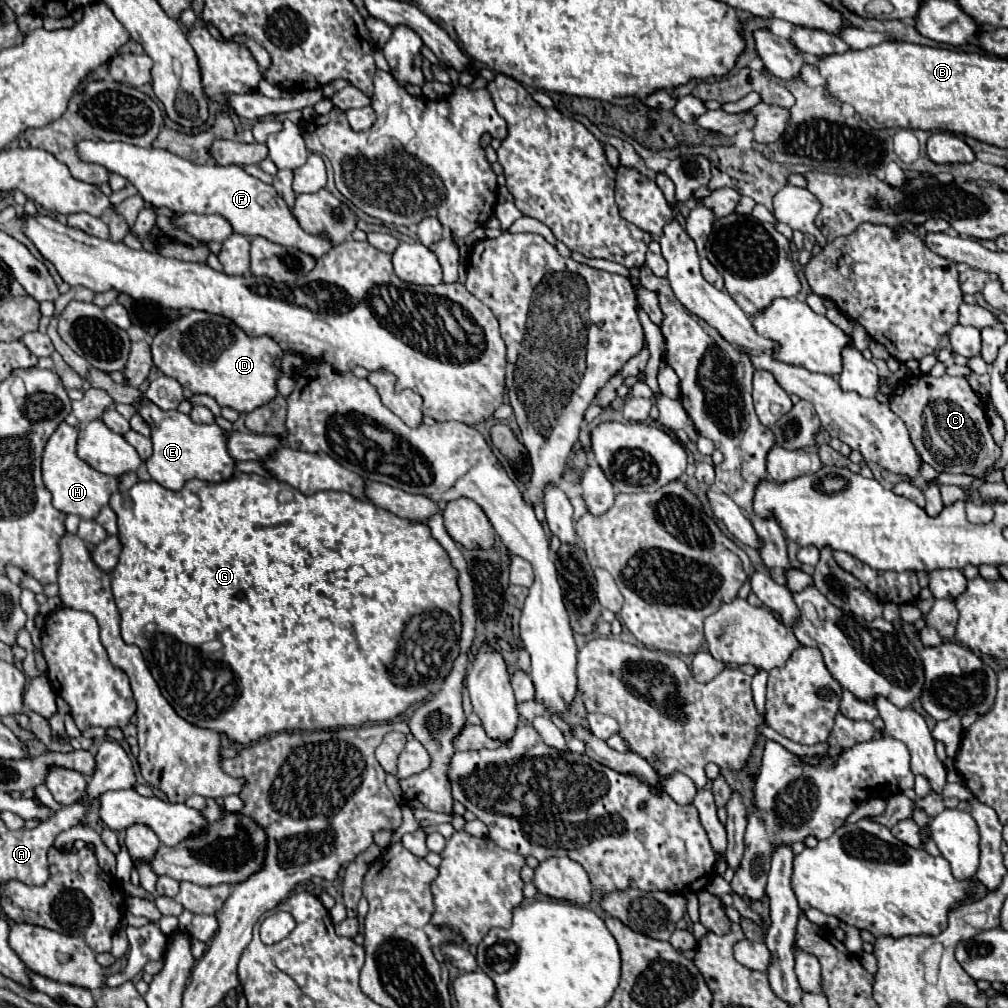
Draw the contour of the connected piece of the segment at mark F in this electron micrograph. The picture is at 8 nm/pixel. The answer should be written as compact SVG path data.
M80 140L76 144L76 152L80 156L80 160L84 162L92 162L92 164L102 164L108 172L120 174L124 176L132 186L136 186L136 190L140 192L140 196L150 202L152 206L166 206L170 208L174 214L178 212L196 212L196 214L220 214L222 218L226 218L232 226L234 232L244 234L244 236L262 236L270 242L282 244L282 246L294 246L306 254L310 254L312 258L322 258L330 248L332 242L328 238L324 238L322 234L308 234L298 220L294 220L294 214L290 212L290 208L286 206L286 202L274 192L274 188L270 184L260 182L258 178L246 174L240 166L230 164L230 166L216 166L216 164L194 164L178 154L172 154L168 150L160 150L160 148L140 148L134 144L126 144L126 142L104 142L104 140Z

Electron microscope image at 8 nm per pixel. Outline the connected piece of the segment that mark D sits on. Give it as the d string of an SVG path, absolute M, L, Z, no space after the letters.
M188 312L188 314L180 316L178 320L166 324L154 336L154 342L152 342L154 366L162 374L176 378L192 394L208 394L220 406L230 406L232 410L236 410L240 414L248 414L248 412L268 404L278 394L276 380L280 376L280 372L278 372L280 356L282 356L282 348L268 336L250 338L236 324L230 324L230 320L226 320L224 316L210 316L208 312Z

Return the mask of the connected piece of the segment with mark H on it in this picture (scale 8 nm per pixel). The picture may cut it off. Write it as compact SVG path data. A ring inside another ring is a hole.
M62 422L44 448L42 476L44 476L44 486L52 494L54 508L58 508L64 514L76 514L84 520L92 520L108 504L110 496L118 490L118 480L114 476L106 476L90 468L84 460L80 460L76 454L76 440L78 440L78 428Z

